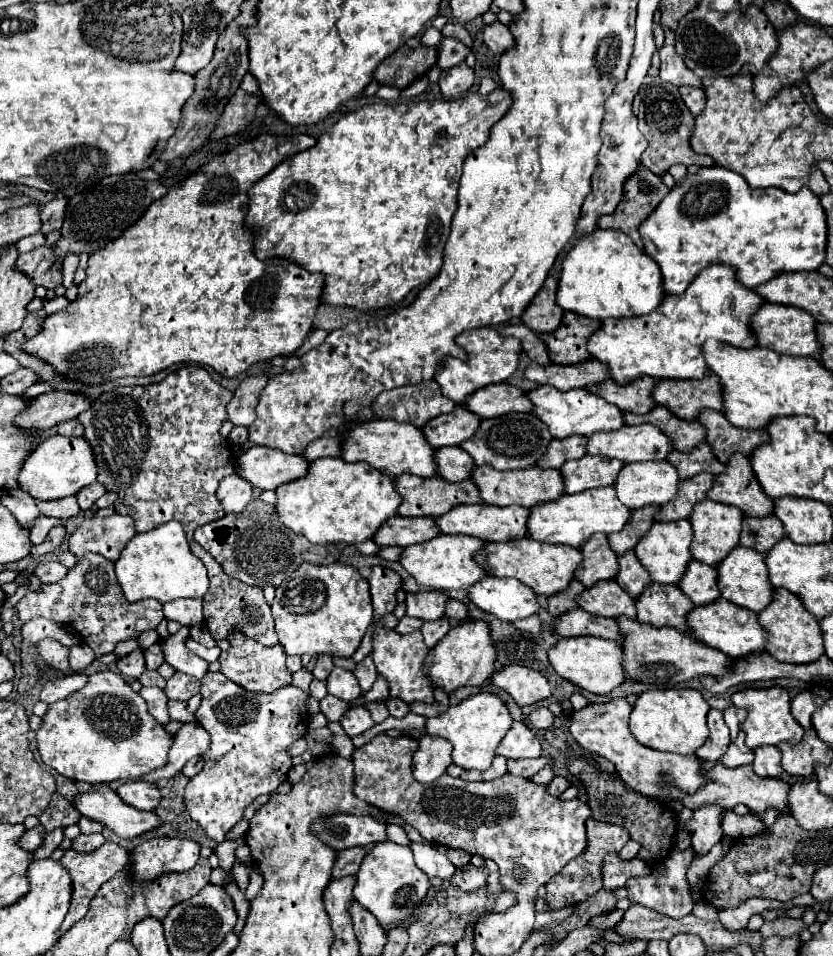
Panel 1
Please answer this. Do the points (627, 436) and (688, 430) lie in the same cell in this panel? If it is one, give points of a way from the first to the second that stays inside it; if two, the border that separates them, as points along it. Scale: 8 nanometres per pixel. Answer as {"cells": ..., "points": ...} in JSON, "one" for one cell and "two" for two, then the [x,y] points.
{"cells":"two","points":[[625,424],[629,426],[640,426],[646,423],[656,425],[660,431],[663,431],[670,438],[675,450]]}

